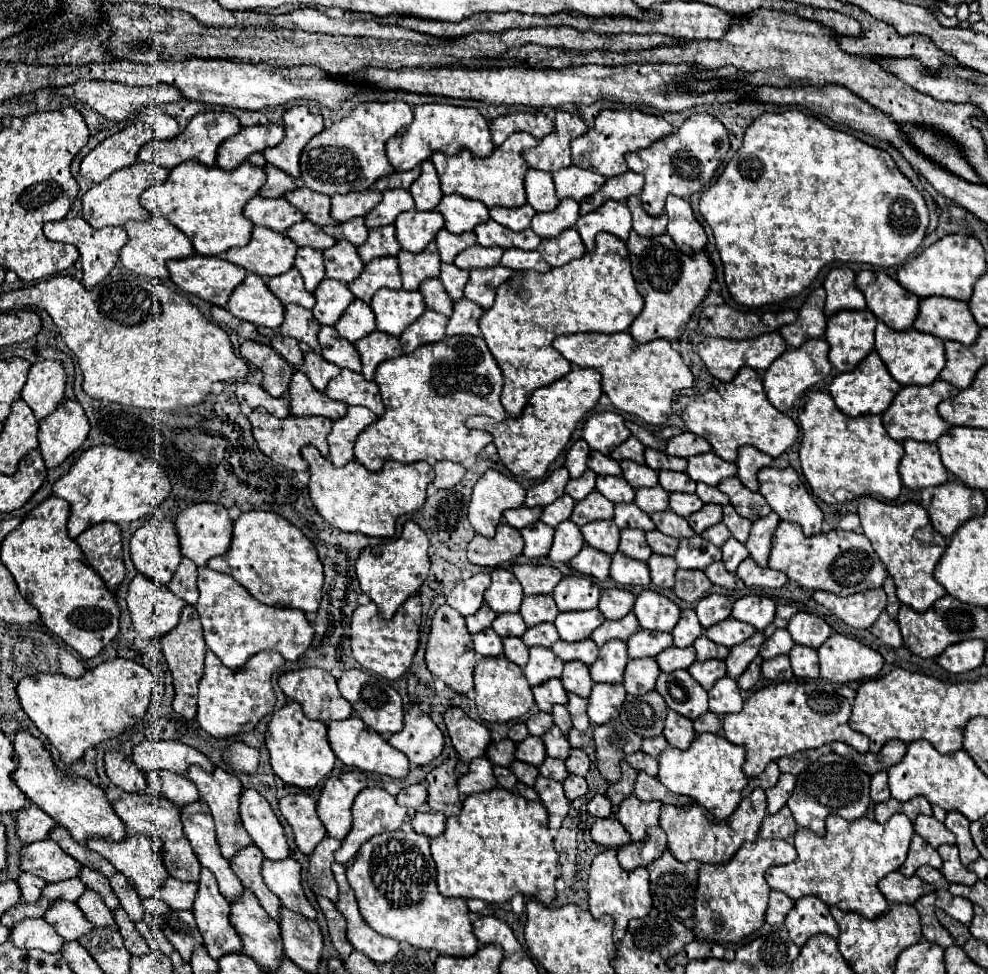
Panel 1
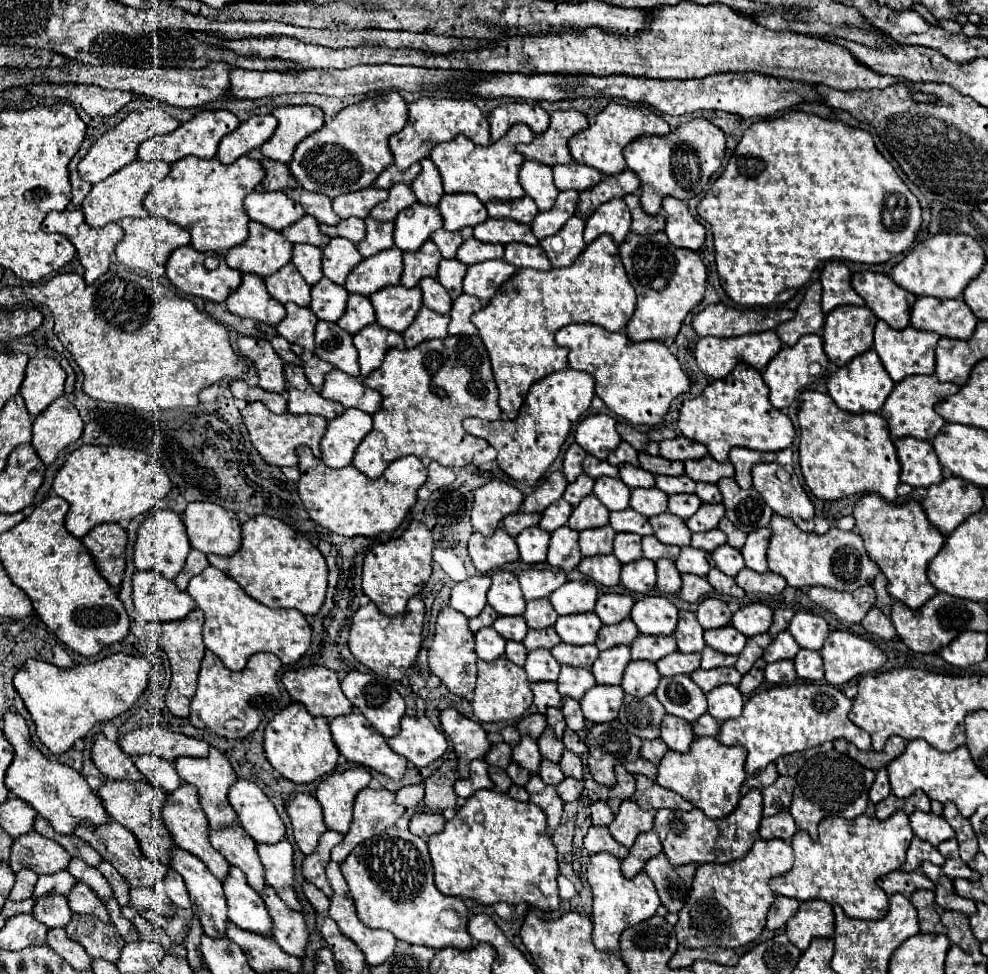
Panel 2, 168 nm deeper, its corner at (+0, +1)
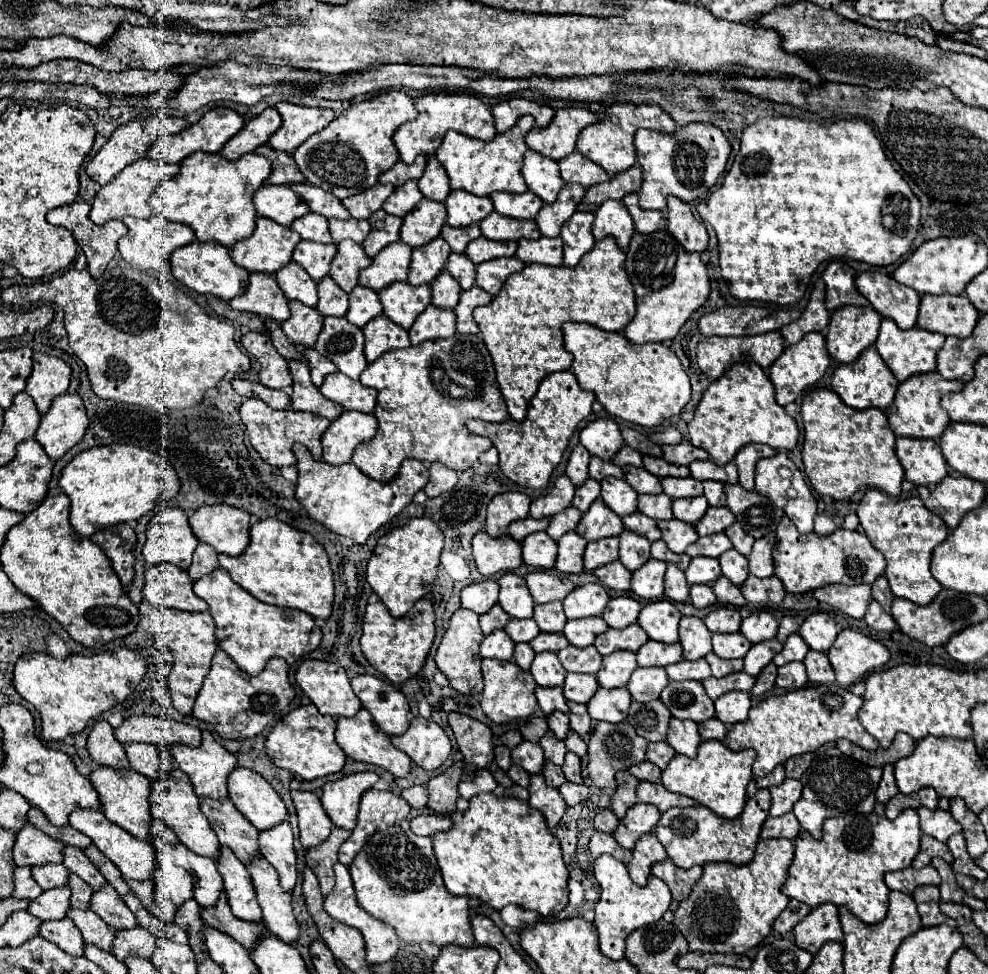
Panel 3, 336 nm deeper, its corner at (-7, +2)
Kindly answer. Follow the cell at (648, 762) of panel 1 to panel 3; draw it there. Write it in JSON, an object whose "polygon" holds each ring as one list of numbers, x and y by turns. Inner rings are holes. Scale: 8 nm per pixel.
{"polygon":[[650,761,632,765,628,771,630,771,636,779,640,779,640,781,650,781,650,783,658,783,658,781,660,781,660,773,662,773,662,771,660,771,654,763,650,763]]}

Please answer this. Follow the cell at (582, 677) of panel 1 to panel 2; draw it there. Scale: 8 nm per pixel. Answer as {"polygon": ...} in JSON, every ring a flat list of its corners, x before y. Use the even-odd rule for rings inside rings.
{"polygon":[[561,666,561,674,557,680,559,694,561,696,571,696,575,700,581,700,587,690,595,686,595,678,591,670,583,670,577,666]]}

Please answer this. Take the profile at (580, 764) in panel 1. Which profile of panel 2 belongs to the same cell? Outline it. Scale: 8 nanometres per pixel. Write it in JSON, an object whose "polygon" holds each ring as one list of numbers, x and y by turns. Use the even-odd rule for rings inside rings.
{"polygon":[[565,750,563,752,563,758,561,758,559,766,561,766,561,770,563,770,565,776,573,776,573,778,579,778,579,780,583,778,581,758,575,752,571,752,571,750]]}

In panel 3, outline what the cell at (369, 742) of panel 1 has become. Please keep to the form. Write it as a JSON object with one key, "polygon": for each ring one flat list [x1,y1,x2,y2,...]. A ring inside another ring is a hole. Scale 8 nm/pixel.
{"polygon":[[360,709,354,717,338,717,336,721,336,743,342,747,342,751,352,757,354,761,362,761,362,763,372,763,378,765,386,771,390,771,394,777,406,777,410,773,410,757,406,757,406,753,394,749,390,737,374,723,372,715,366,709]]}

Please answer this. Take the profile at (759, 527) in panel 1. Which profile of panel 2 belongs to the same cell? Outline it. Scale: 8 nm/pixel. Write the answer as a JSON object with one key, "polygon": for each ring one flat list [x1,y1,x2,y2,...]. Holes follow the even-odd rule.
{"polygon":[[771,528,755,530,747,536,745,546,741,548,741,554,745,558,745,566,755,572,767,572,767,546,771,540]]}

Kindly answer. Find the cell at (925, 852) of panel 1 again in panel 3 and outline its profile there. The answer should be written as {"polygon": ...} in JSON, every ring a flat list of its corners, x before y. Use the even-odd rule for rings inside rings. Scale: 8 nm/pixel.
{"polygon":[[922,835,922,847,920,847,920,853,916,855,916,861,912,863,912,867,922,869,922,867,930,865,930,861,934,857,942,857,946,863,952,863,952,853,946,843,940,843,930,835]]}

